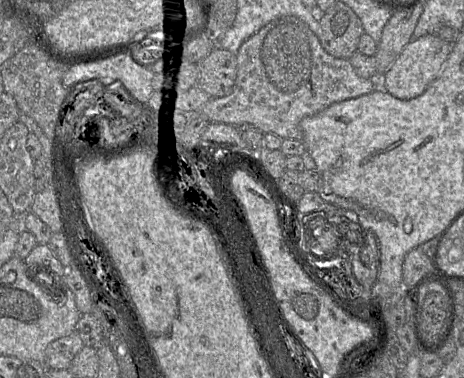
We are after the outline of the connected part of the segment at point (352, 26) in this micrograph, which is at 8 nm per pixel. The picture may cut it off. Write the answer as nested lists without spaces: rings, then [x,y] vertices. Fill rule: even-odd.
[[[335,1],[327,11],[318,14],[318,22],[320,28],[316,36],[328,54],[335,58],[349,59],[357,51],[360,36],[364,31],[360,19],[346,4]]]

